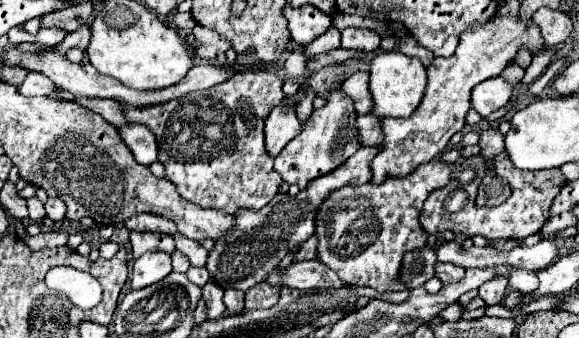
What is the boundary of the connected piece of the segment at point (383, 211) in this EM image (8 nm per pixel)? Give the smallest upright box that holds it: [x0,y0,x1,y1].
[315,157,475,293]

